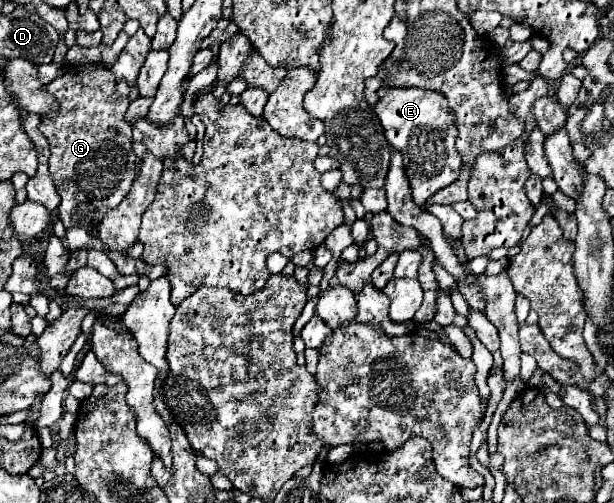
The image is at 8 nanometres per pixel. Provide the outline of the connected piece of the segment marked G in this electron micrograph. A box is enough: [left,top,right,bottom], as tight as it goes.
[40,64,134,228]

